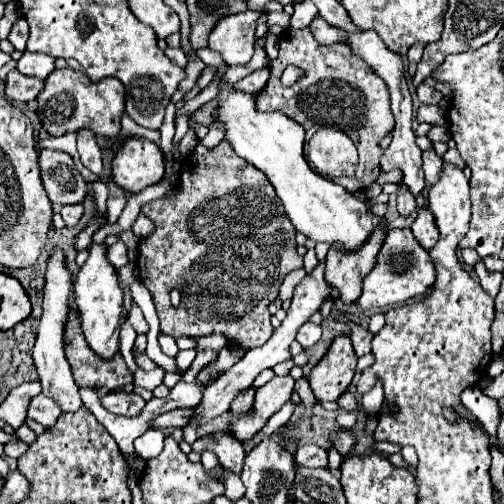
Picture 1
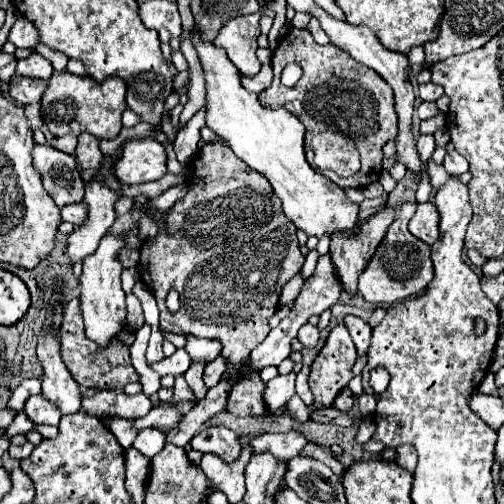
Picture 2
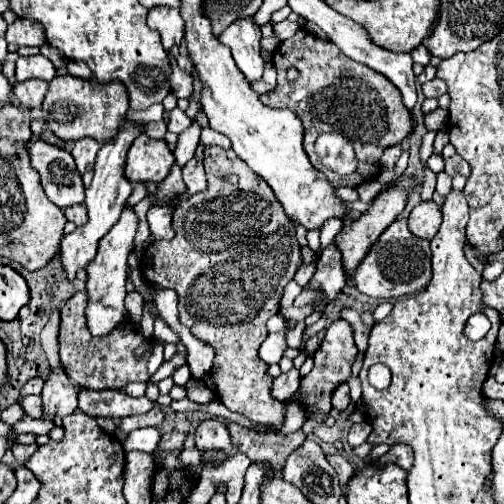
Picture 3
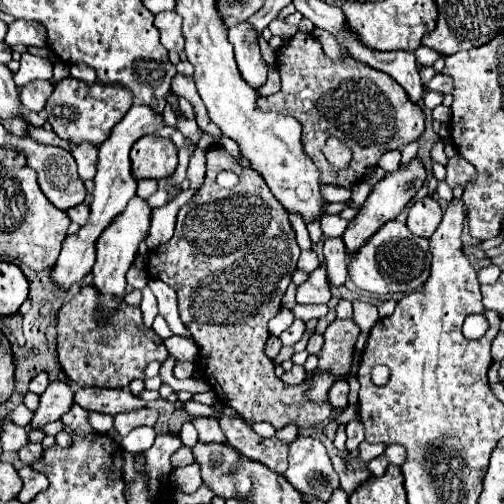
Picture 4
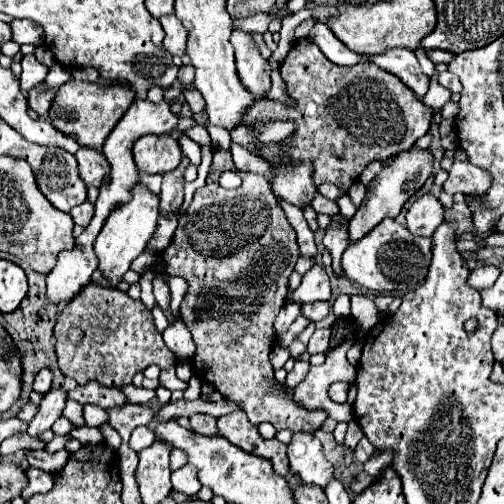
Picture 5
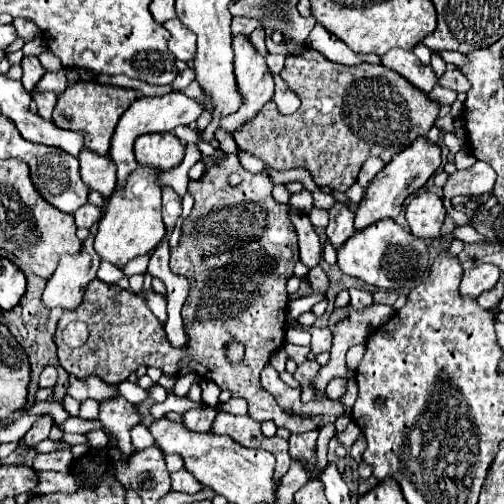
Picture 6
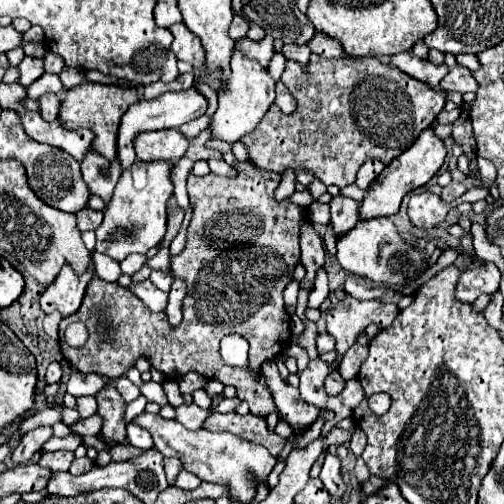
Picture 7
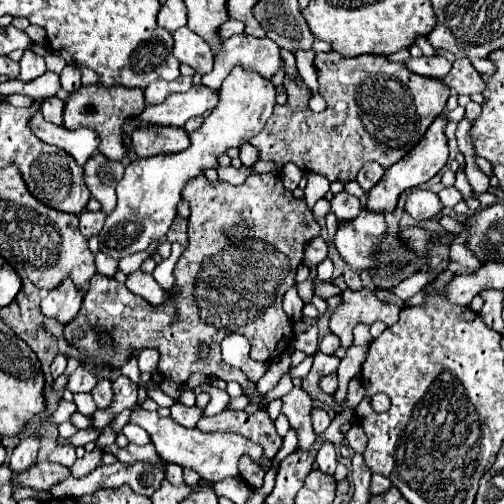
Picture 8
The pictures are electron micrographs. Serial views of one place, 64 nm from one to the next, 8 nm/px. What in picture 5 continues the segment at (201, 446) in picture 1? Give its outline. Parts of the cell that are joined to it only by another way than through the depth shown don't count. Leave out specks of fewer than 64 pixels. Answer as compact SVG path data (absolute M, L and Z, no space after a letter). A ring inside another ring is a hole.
M194 414L190 418L190 424L192 424L194 432L198 432L202 436L216 436L218 434L218 430L216 430L216 418L212 418L212 416Z

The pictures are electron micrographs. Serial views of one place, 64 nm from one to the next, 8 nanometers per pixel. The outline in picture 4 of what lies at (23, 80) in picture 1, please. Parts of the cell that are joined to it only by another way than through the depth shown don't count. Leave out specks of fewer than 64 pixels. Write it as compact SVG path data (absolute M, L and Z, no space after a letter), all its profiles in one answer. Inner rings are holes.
M34 80L32 84L26 84L20 90L20 102L24 108L32 112L40 112L52 94L52 84L48 80Z

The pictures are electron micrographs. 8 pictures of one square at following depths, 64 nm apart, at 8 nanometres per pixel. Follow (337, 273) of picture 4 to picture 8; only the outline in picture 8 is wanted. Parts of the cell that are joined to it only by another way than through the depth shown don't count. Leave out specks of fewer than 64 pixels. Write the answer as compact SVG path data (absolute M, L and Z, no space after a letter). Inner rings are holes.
M338 192L334 194L334 198L330 200L332 204L332 212L336 214L338 222L344 222L344 220L354 220L360 210L362 210L362 204L356 196L350 196L348 192Z

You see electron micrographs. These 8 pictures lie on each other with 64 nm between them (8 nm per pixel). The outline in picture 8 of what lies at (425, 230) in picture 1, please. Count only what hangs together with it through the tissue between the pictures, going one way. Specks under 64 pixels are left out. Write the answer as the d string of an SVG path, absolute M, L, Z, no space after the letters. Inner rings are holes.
M414 190L406 200L406 212L416 222L426 222L442 212L440 198L430 190Z

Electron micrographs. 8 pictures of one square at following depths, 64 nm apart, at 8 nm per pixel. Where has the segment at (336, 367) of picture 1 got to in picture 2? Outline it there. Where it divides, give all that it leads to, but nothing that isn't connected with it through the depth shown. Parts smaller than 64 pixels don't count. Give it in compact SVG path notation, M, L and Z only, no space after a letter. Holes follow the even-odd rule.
M338 324L330 332L326 346L320 350L310 368L308 385L316 398L316 404L330 406L338 392L348 386L354 376L352 366L356 358L358 354L348 328Z

